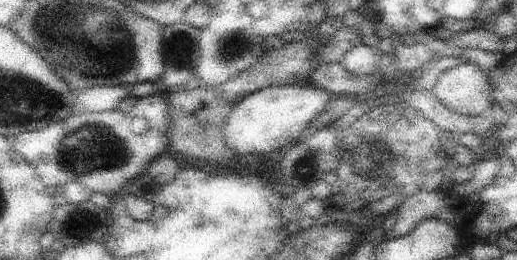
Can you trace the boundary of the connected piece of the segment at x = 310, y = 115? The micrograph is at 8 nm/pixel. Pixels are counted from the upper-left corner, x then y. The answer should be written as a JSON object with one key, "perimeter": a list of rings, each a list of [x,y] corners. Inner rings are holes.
{"perimeter":[[[307,83],[270,85],[248,94],[232,109],[224,122],[221,136],[225,144],[240,157],[284,151],[325,110],[327,103],[332,101],[333,96],[325,89],[311,87]]]}

